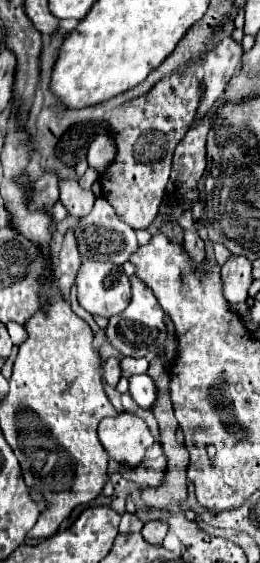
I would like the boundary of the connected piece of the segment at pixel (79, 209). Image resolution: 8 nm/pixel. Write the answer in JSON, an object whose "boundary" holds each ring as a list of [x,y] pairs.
{"boundary":[[[61,181],[59,201],[67,207],[67,211],[75,217],[85,217],[91,213],[95,197],[89,189],[79,187],[77,181]]]}

